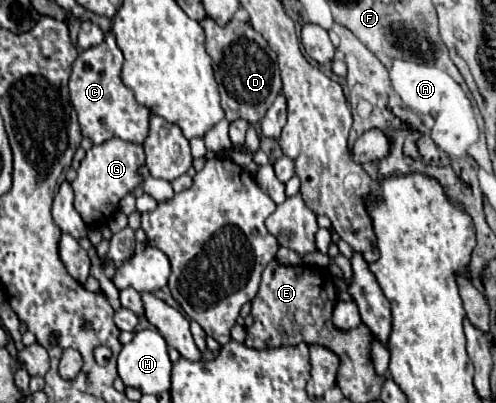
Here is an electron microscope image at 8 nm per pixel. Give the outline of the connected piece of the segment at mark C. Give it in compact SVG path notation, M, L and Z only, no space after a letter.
M112 33L104 35L104 41L88 51L82 51L70 75L70 99L78 113L78 123L82 127L82 135L88 137L94 145L104 143L106 139L118 137L122 141L142 143L144 135L148 135L148 115L152 115L144 105L134 99L130 87L126 87L120 79L122 69L122 51L116 45Z

